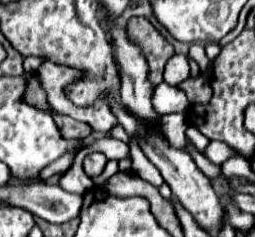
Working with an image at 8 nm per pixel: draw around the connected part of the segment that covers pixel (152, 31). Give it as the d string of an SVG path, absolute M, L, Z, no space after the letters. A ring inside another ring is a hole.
M131 18L127 24L129 30L129 38L133 38L133 42L137 42L139 46L143 46L147 62L149 62L149 80L153 82L153 86L163 82L163 68L167 64L167 60L175 54L173 46L163 38L163 34L147 20L147 18Z

